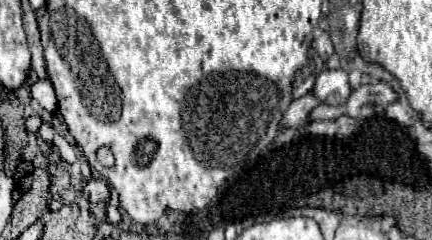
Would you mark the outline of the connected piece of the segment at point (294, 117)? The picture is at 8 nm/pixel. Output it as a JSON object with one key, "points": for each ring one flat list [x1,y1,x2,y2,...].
{"points":[[307,91,303,97,299,97,299,99,295,99,295,101,291,103,291,107,287,109,287,113,285,113,285,117,283,117,283,123,285,123,287,127,297,127,297,125,301,125,303,119,307,117,307,113,309,113,313,107,317,107,317,105,319,105,319,101,317,101,317,97,313,95,313,91]]}

